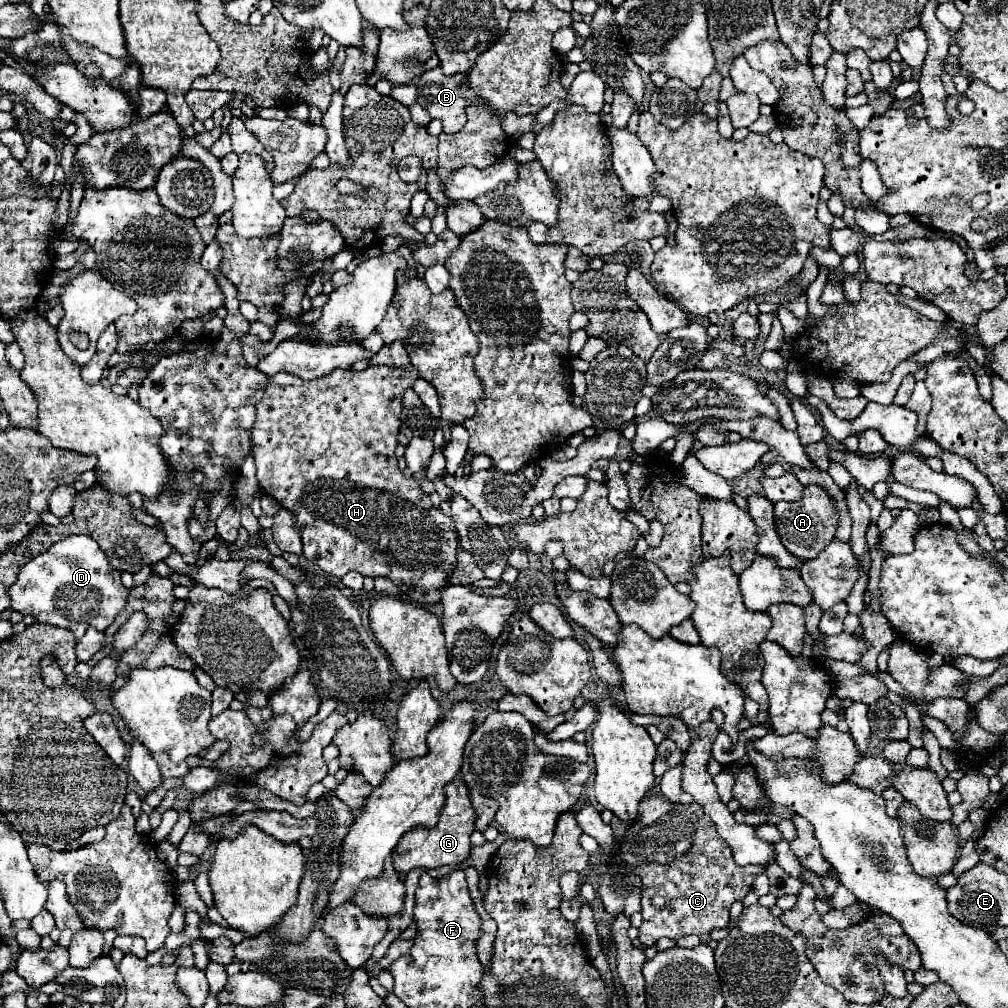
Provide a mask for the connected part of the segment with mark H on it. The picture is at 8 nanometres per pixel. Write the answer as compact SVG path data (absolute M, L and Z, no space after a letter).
M371 365L365 371L353 371L353 369L335 369L333 373L327 373L319 379L303 381L291 373L277 373L269 379L269 385L265 387L265 395L257 405L257 421L253 427L253 459L257 465L257 481L261 489L269 495L273 495L281 507L289 509L297 517L297 529L303 539L303 557L321 567L325 573L333 577L343 577L347 571L357 571L361 575L369 577L387 577L391 579L413 603L419 605L433 605L439 601L439 593L443 589L445 577L449 577L455 569L455 553L459 545L459 535L453 527L451 517L447 517L441 509L433 507L427 493L419 489L419 483L413 477L405 477L397 465L395 447L397 447L397 435L401 429L401 411L403 411L403 393L405 389L411 389L415 379L419 377L417 369L409 365L407 369L391 369L387 365Z

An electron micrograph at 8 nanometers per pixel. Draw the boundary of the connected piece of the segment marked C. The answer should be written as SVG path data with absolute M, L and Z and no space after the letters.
M655 793L641 801L639 813L639 819L627 827L627 833L619 841L617 851L617 861L625 863L633 873L637 873L643 883L643 925L639 927L639 941L645 947L651 947L657 943L659 937L677 939L683 935L705 935L711 929L727 927L729 907L733 905L733 901L745 899L745 895L753 889L755 877L763 873L763 869L759 869L759 865L735 865L729 845L717 835L715 825L697 803L679 805L667 801L661 793Z

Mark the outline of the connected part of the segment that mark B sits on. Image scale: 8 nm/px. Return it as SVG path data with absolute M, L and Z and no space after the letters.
M439 67L419 77L417 91L419 105L423 105L433 119L441 119L445 133L461 131L467 121L465 109L473 103L483 103L483 99L469 89L465 75L447 77Z

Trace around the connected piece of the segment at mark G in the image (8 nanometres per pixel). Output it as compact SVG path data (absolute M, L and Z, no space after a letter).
M453 779L445 787L445 807L439 815L439 823L431 829L413 829L399 841L397 845L397 857L395 857L395 869L397 873L409 873L415 867L423 869L435 869L443 865L459 865L469 857L471 849L471 833L475 831L475 809L469 799L469 789L463 779Z

